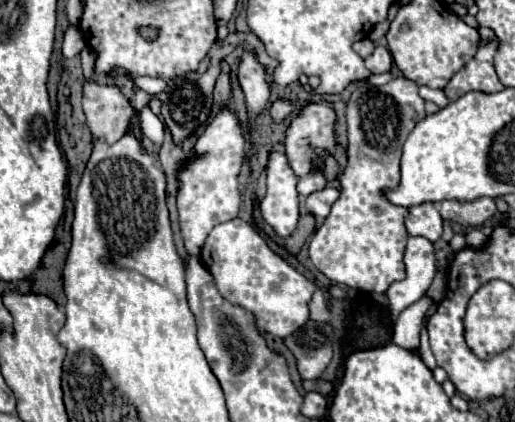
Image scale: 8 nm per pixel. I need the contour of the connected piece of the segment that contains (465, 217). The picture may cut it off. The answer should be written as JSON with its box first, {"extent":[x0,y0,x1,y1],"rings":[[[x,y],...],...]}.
{"extent":[440,197,496,227],"rings":[[[480,197],[474,201],[442,201],[440,215],[446,221],[456,221],[464,227],[480,227],[486,219],[494,217],[496,205],[490,197]]]}

